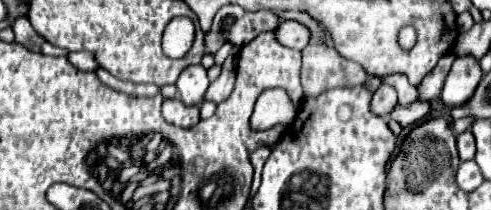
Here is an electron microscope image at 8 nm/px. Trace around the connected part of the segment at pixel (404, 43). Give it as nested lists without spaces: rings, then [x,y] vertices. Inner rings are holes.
[[[405,26],[405,28],[401,28],[397,40],[399,40],[399,46],[401,46],[403,50],[413,48],[413,44],[415,44],[415,40],[417,40],[417,32],[415,32],[415,28],[413,28],[413,26]]]

